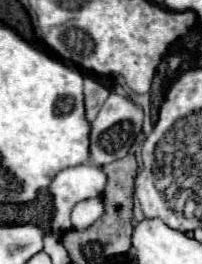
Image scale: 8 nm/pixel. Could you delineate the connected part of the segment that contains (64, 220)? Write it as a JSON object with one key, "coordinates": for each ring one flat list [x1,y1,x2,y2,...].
{"coordinates":[[83,163,77,167,67,167,57,173,47,187,55,203,55,221,51,221,53,235,63,235,71,229,69,213,75,203,91,197,99,197,105,189,105,173,101,167]]}

